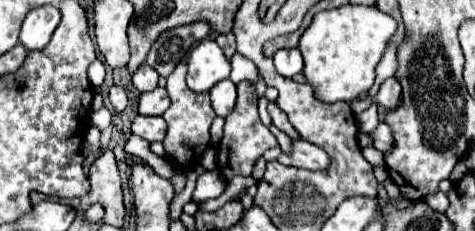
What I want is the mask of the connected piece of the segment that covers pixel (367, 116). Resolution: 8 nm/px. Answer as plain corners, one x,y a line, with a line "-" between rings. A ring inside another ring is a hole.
370,104
370,108
366,108
362,114
356,116
358,120
358,128
360,132
366,132
366,134
372,134
378,126
378,114
376,114
376,104

